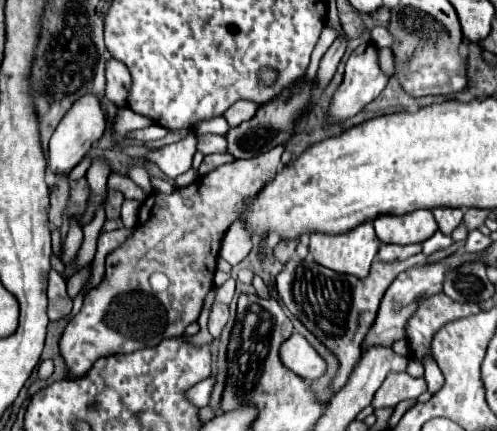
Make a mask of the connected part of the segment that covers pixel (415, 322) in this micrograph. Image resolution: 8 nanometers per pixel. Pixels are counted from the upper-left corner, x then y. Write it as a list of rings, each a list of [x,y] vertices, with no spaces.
[[[437,293],[429,299],[423,299],[417,313],[407,323],[407,339],[413,357],[421,361],[429,353],[429,343],[443,325],[473,315],[477,311],[481,311],[479,305],[451,301],[445,293]]]

